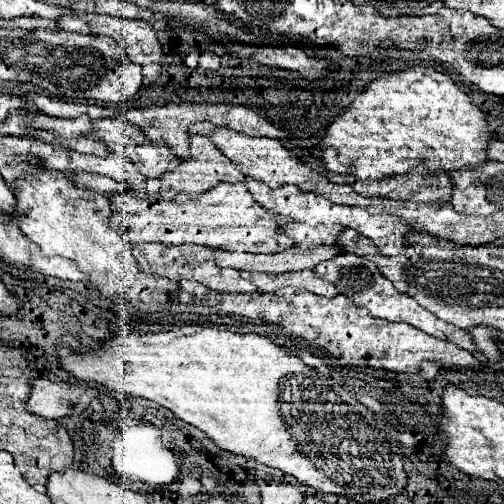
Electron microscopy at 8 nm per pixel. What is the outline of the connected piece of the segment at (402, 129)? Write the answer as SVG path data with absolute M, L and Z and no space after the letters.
M407 66L399 72L379 72L365 88L357 92L353 102L333 118L323 136L323 148L319 162L341 174L353 174L361 180L379 180L391 174L405 174L413 170L421 160L427 162L427 170L457 170L463 166L479 166L487 160L483 152L491 140L485 126L483 112L463 94L451 76L433 70L431 66Z

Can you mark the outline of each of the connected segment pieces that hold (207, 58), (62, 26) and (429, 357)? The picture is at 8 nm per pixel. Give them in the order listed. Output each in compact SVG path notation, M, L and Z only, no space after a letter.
M201 52L199 56L199 66L205 70L217 70L219 68L219 56L215 52Z
M69 14L61 17L58 21L58 29L62 31L90 34L88 23L79 15Z
M281 288L275 292L251 292L251 294L223 294L223 292L215 292L215 290L205 290L203 294L203 304L209 304L211 308L217 308L219 312L225 314L241 314L241 316L249 316L257 322L267 322L273 324L273 328L277 330L285 330L291 334L299 334L305 338L311 338L315 334L320 345L332 356L349 364L358 367L385 368L385 370L395 370L395 372L419 372L423 362L437 362L443 366L477 366L483 364L479 360L479 352L469 352L463 350L459 346L455 346L453 342L435 338L407 322L389 322L383 318L375 318L369 316L367 310L357 308L349 298L345 298L343 294L335 296L335 298L325 298L325 296L317 296L313 292L301 290L301 288Z

